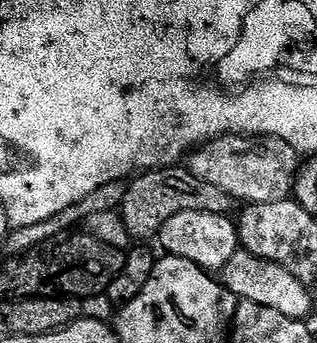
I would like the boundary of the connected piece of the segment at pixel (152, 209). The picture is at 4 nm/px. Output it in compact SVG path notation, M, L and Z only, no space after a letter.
M148 170L136 175L130 181L127 193L122 193L122 203L119 205L118 215L123 215L123 224L131 236L136 236L136 241L147 242L154 237L162 224L169 222L171 216L182 212L217 212L226 213L229 197L217 191L213 186L203 184L195 179L190 171L171 172L175 170Z

